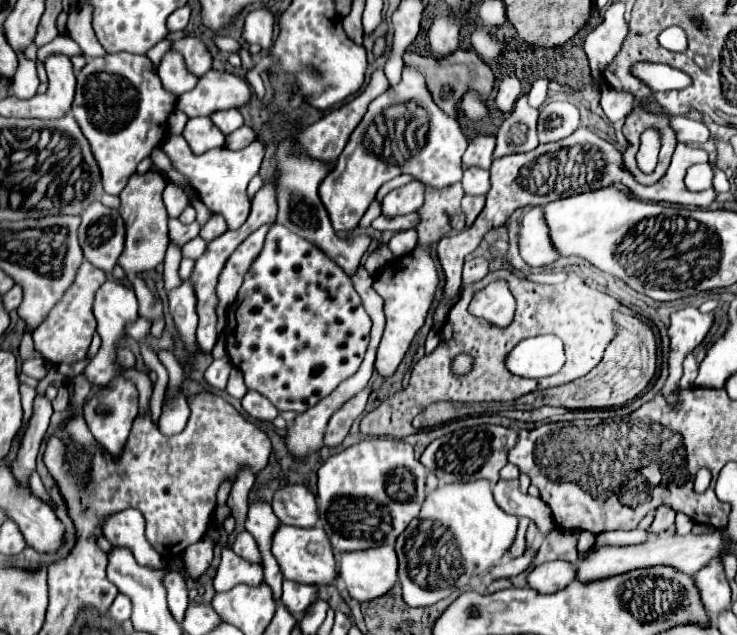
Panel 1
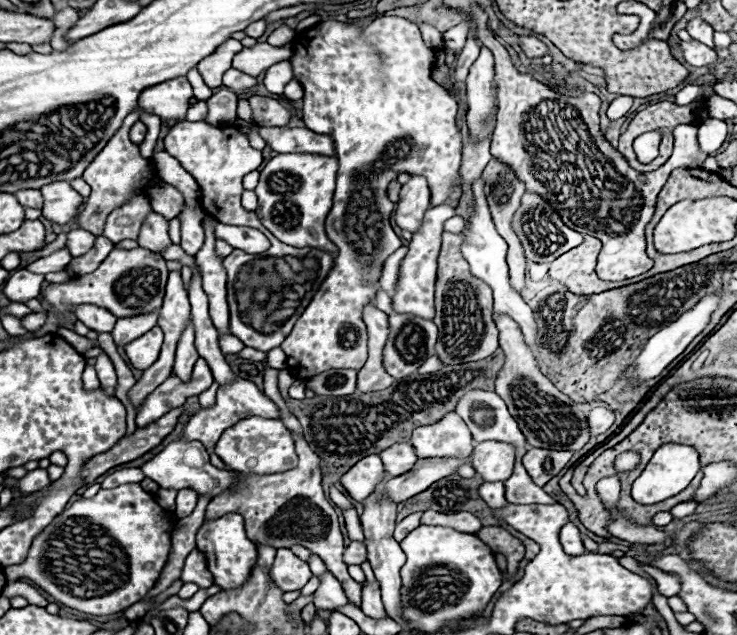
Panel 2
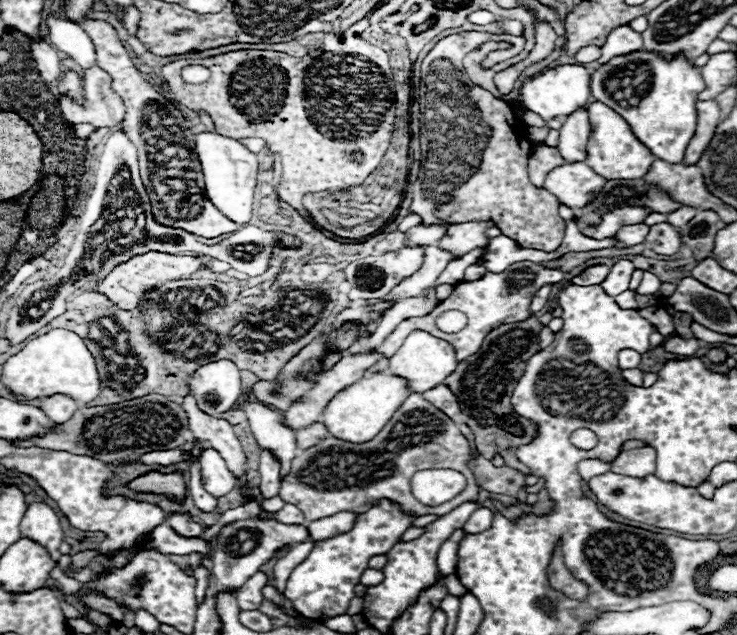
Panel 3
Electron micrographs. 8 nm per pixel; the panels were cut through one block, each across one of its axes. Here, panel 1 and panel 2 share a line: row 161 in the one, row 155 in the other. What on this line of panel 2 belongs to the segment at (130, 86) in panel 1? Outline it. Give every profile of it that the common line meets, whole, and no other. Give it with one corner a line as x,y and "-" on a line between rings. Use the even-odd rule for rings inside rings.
138,110
130,112
130,114
124,118
120,130
108,140
108,144
102,148
102,152
90,162
90,166
88,166
88,168
84,170
84,174
82,174
82,178
90,184
92,194
90,194
88,202
84,204
84,208
78,212
76,222
78,222
78,226
80,226
82,230
92,232
94,236
100,236
100,234
102,234
104,224
106,224
106,216
108,216
112,210
116,210
116,208
120,208
122,204
130,202
130,200
132,200
134,196
138,196
138,194
148,196
150,188
152,188
154,184
158,184
156,170
154,170
154,166
150,164
150,158
142,158
138,146
132,144
130,138
128,138
130,128
132,128
134,122
138,122
138,120
140,120

